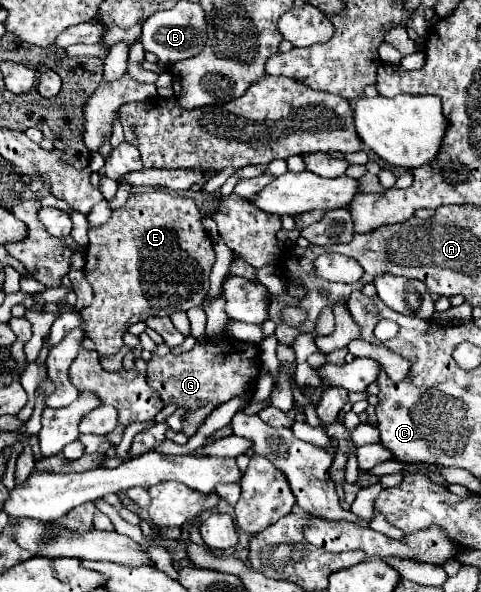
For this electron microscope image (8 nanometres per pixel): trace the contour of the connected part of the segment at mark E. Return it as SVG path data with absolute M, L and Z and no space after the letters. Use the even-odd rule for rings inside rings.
M163 190L131 194L123 208L115 210L103 226L89 228L89 246L85 256L85 276L93 286L93 304L81 310L87 322L85 334L95 340L99 356L117 354L123 346L127 328L149 316L171 316L177 310L201 306L209 290L209 274L215 262L211 238L203 228L203 214L195 200Z

